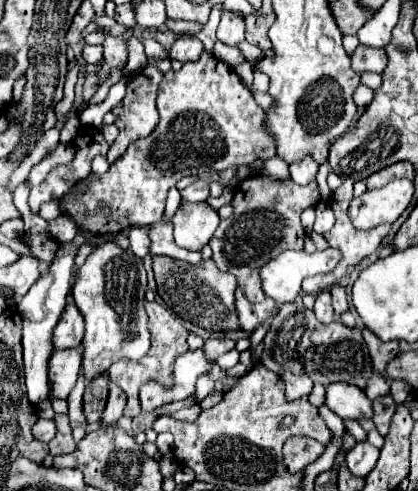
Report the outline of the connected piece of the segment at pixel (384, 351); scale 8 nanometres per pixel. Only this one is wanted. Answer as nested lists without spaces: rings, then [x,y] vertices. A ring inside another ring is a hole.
[[[362,330],[364,334],[364,340],[366,340],[366,346],[370,350],[370,358],[372,358],[372,366],[374,366],[374,372],[378,372],[380,376],[386,378],[386,366],[392,358],[398,356],[398,342],[392,340],[392,342],[380,342],[380,338],[376,338],[370,330]]]

